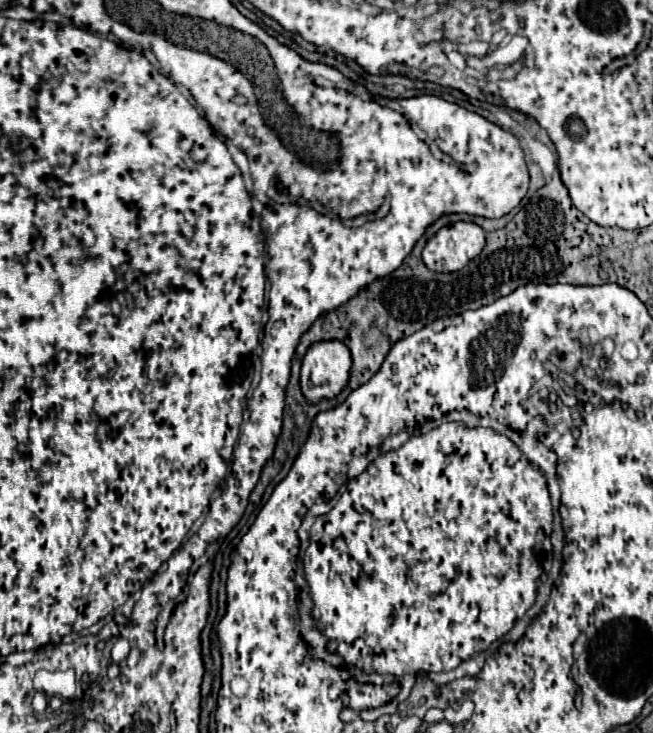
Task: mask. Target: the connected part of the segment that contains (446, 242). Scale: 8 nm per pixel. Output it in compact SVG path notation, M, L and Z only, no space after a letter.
M470 221L442 227L424 247L422 261L430 271L452 273L472 261L484 247L484 229Z

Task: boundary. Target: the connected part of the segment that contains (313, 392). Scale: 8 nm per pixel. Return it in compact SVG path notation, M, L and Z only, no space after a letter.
M318 341L312 343L302 359L300 369L300 385L302 393L310 403L320 399L330 399L338 395L350 377L350 351L348 347L338 341Z

